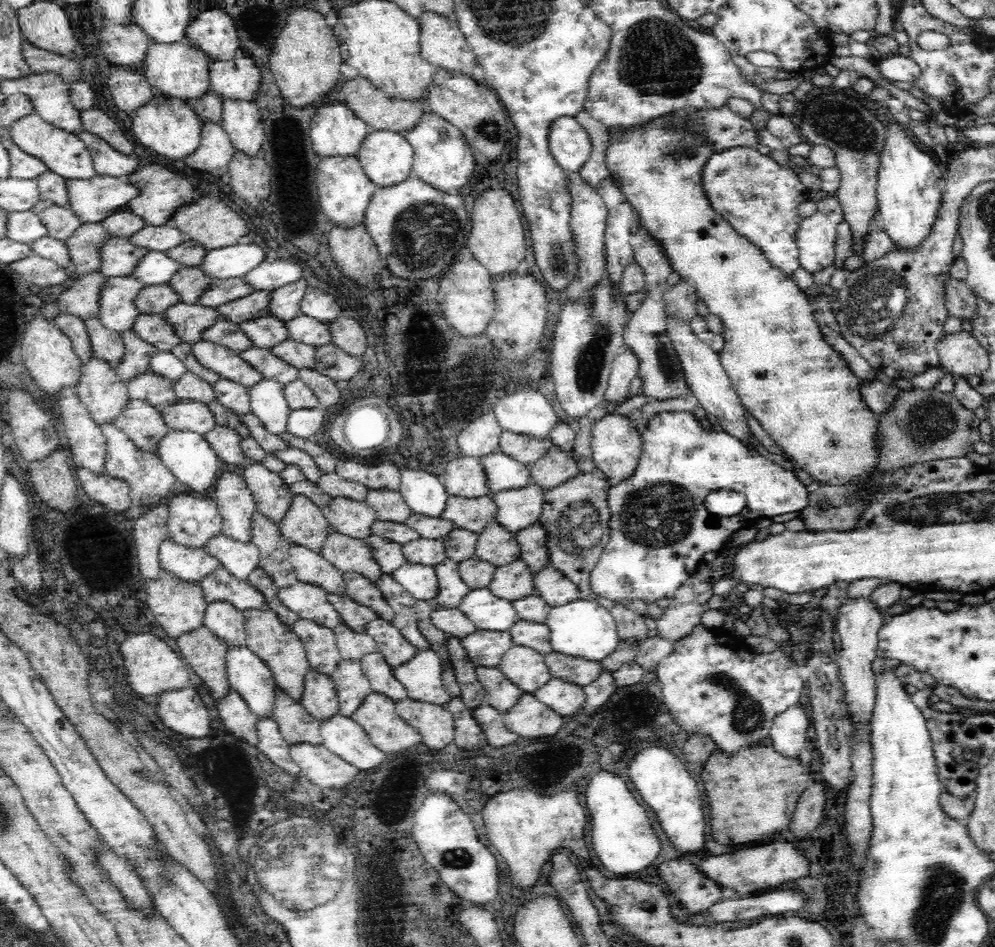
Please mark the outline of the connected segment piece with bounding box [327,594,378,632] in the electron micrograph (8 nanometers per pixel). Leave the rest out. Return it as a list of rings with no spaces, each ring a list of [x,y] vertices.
[[[327,594],[328,602],[340,613],[341,622],[355,629],[365,632],[366,624],[378,617],[378,613],[371,608],[362,606],[345,594]]]

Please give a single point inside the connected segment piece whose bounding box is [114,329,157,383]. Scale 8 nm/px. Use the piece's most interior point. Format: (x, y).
(136, 359)

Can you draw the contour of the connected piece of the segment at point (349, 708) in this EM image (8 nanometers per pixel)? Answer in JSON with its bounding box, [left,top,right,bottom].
[331,660,373,717]

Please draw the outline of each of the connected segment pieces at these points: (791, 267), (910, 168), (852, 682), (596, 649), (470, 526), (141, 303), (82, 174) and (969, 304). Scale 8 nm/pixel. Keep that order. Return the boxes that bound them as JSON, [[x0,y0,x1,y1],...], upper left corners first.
[[701,146,809,277],[874,122,942,250],[836,597,884,725],[544,599,620,662],[439,495,498,535],[136,283,179,314],[10,112,97,180],[944,275,978,321]]

